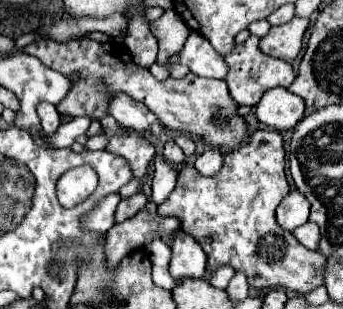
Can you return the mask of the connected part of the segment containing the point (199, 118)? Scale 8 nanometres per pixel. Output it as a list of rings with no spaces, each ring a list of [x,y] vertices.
[[[44,39],[24,47],[22,51],[38,57],[46,67],[66,77],[70,77],[74,71],[80,73],[80,81],[72,85],[70,95],[56,107],[60,115],[102,119],[106,115],[108,97],[114,93],[128,93],[132,99],[144,103],[154,115],[158,115],[164,127],[180,133],[198,135],[204,143],[236,149],[248,139],[246,123],[240,115],[236,115],[238,105],[230,97],[226,81],[222,79],[204,79],[188,73],[182,79],[170,77],[166,81],[158,81],[146,67],[140,67],[130,59],[124,43],[98,43],[92,39],[72,39],[62,43]]]

